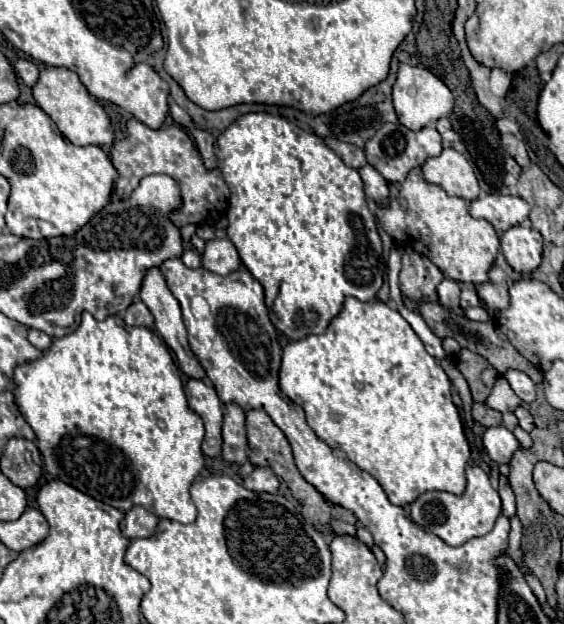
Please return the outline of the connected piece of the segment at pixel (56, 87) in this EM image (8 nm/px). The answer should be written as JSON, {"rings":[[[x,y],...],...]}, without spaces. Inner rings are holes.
{"rings":[[[48,66],[40,72],[36,86],[32,88],[36,104],[54,120],[58,130],[76,146],[110,146],[114,142],[114,130],[104,106],[90,96],[74,70]]]}

